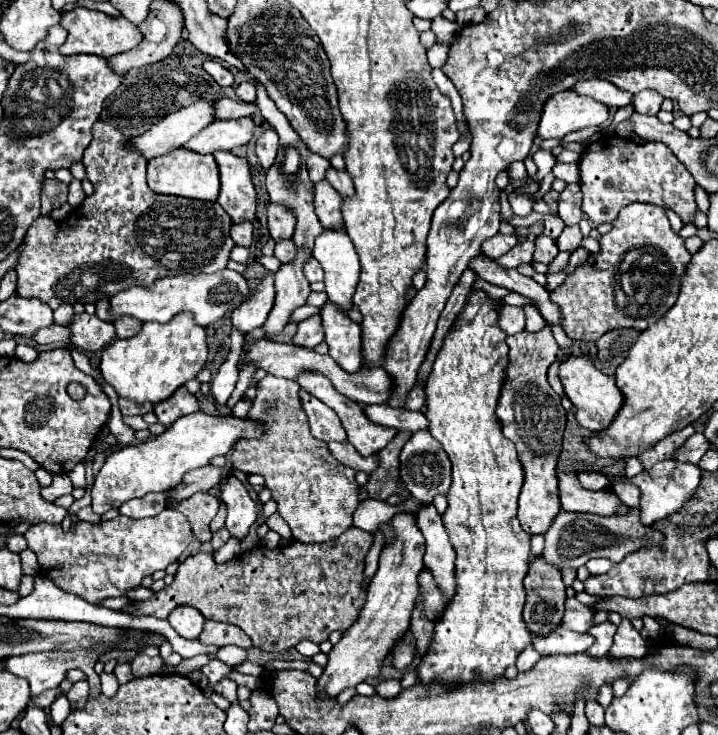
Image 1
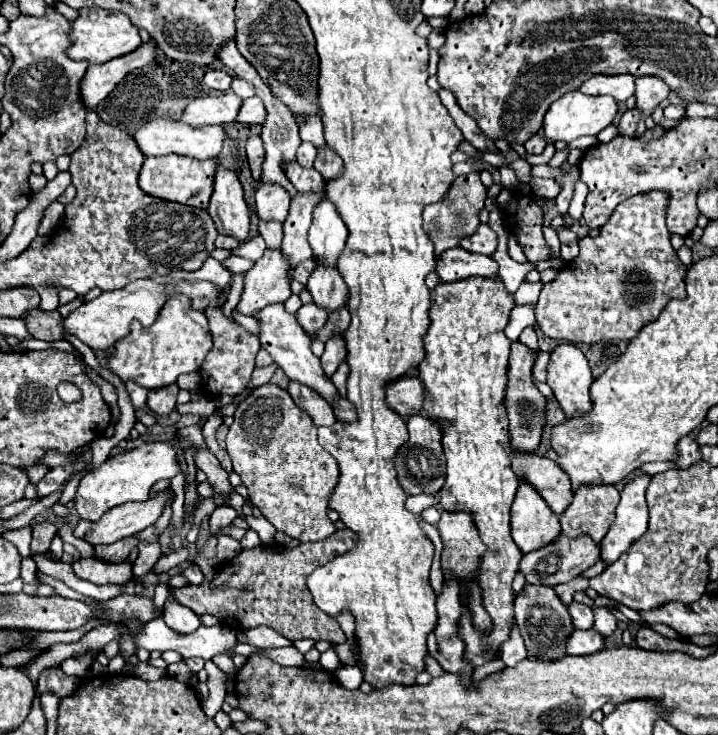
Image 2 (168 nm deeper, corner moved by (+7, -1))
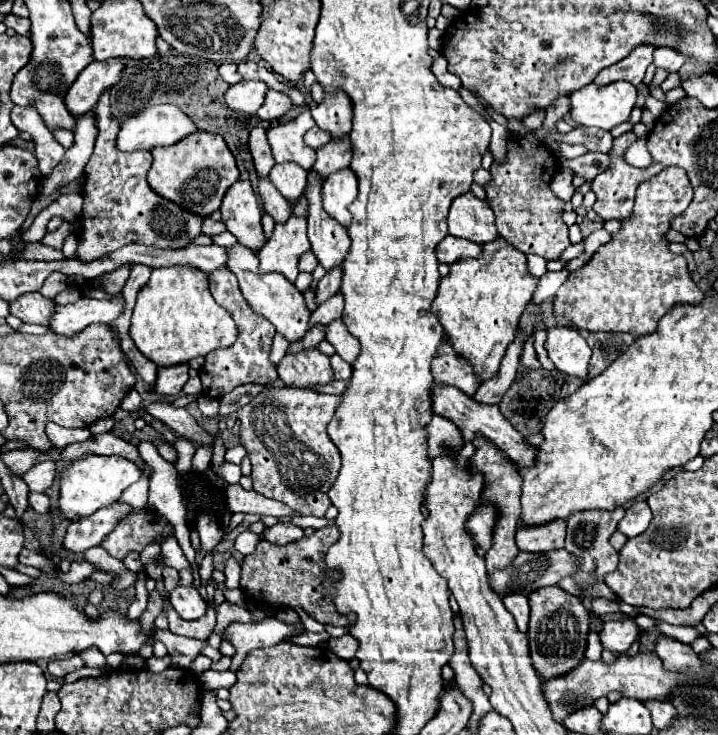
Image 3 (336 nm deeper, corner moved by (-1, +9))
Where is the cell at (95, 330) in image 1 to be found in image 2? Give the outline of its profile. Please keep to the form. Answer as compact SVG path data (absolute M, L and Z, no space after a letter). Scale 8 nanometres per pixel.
M33 308L33 312L27 312L23 316L27 328L29 328L29 334L37 340L47 340L47 342L53 342L53 340L59 340L63 338L63 316L53 310L53 312L43 312L39 308Z

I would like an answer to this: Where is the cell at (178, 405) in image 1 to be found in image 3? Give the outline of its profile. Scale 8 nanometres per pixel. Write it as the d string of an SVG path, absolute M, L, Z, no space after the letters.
M187 364L159 368L157 382L155 382L155 392L159 396L177 396L181 392L183 384L189 380L187 372L189 372Z

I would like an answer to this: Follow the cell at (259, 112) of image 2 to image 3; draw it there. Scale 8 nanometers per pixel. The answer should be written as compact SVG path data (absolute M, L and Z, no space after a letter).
M267 90L267 96L265 96L265 102L261 106L261 110L257 110L257 116L261 120L267 120L267 122L275 122L279 120L281 116L285 116L289 110L291 110L291 100L287 94L281 94L277 90Z

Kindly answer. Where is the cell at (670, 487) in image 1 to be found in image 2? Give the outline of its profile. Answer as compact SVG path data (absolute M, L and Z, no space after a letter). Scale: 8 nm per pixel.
M639 476L623 488L621 502L617 506L617 518L601 542L601 556L607 564L613 564L633 542L645 534L649 518L645 490L649 480L651 476Z

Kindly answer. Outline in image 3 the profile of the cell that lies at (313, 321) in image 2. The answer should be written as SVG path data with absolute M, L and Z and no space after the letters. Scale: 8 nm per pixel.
M341 268L329 270L315 288L315 304L321 306L325 300L335 296L339 292L339 288L341 288Z

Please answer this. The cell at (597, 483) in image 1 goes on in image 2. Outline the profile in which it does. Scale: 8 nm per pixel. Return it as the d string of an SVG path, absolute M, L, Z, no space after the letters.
M593 486L579 488L567 512L559 516L561 532L569 538L587 534L601 544L611 522L615 520L615 508L619 504L619 492L615 486Z

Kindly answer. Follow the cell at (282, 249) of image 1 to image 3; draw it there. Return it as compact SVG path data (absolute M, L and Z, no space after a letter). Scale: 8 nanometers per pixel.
M267 178L259 180L259 196L263 202L263 210L275 220L275 222L287 222L291 216L291 204L285 202L285 198L281 198L281 194L269 186Z

